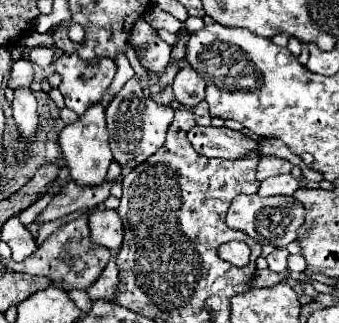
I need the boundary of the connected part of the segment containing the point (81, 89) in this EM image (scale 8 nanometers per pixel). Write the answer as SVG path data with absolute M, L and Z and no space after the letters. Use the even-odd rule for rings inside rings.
M60 55L56 59L56 73L60 73L60 93L64 95L66 107L82 115L92 103L100 101L108 85L116 75L116 63L104 59L104 67L82 61L74 55Z

